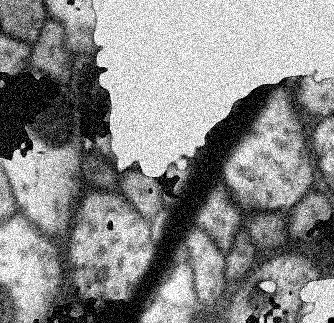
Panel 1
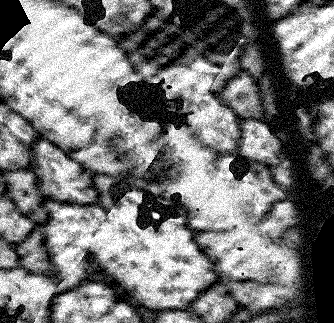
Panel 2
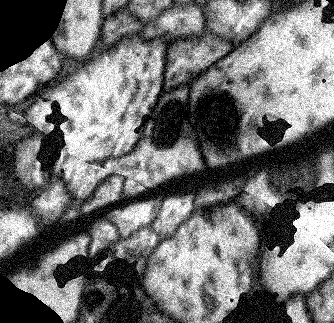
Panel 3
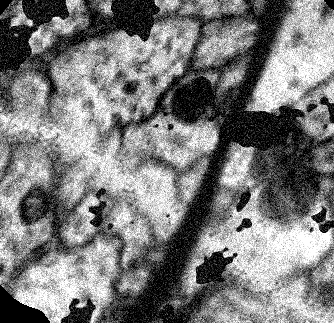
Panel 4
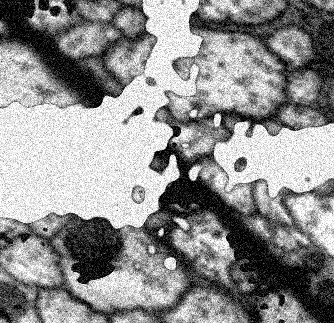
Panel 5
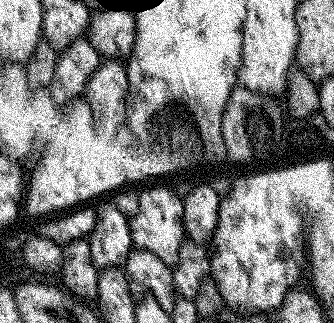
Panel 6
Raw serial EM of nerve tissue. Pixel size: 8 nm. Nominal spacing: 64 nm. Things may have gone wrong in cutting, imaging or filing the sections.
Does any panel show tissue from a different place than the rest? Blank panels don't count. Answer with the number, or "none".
none

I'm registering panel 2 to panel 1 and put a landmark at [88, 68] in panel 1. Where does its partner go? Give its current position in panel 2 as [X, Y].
[150, 29]

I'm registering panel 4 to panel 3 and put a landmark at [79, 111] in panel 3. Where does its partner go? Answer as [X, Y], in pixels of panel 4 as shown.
[105, 66]

